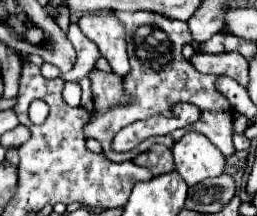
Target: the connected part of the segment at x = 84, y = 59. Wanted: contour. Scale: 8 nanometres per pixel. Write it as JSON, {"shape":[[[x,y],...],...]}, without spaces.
{"shape":[[[76,23],[68,25],[66,35],[68,35],[70,43],[74,45],[74,49],[78,53],[78,59],[76,59],[76,65],[74,65],[72,71],[65,74],[61,73],[59,77],[64,81],[78,81],[78,79],[86,77],[92,71],[92,67],[94,67],[96,59],[100,57],[100,53],[98,53],[98,47],[88,37],[82,35],[82,31]]]}

